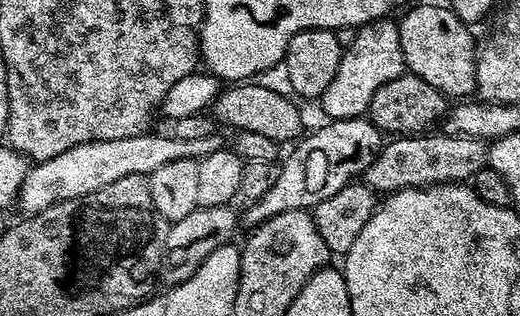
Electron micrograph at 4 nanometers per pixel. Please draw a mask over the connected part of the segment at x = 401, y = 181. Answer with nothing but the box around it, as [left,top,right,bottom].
[364,134,488,194]

